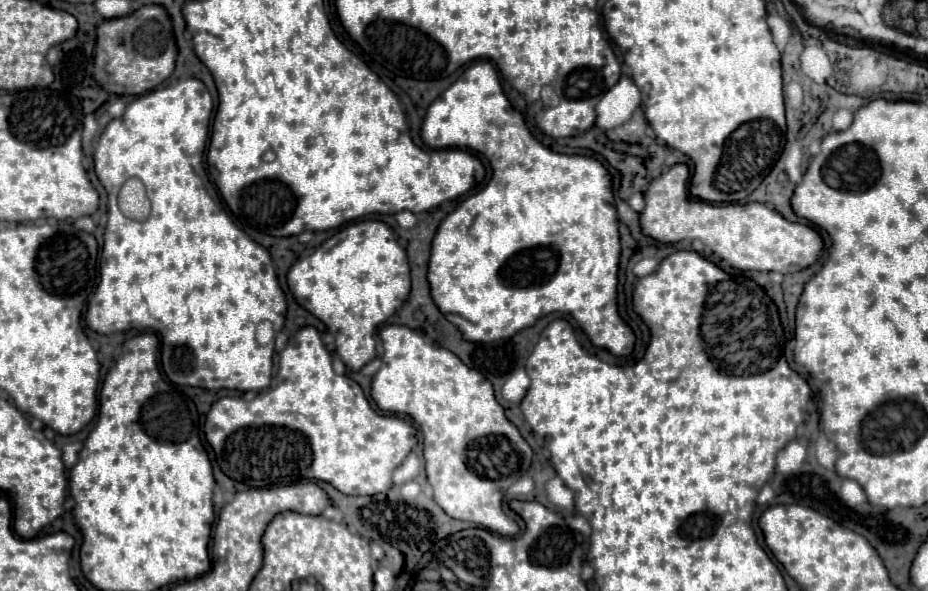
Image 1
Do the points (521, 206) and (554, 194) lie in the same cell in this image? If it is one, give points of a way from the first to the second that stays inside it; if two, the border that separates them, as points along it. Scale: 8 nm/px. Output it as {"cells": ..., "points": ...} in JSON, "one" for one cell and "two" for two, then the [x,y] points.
{"cells":"one","points":[[537,199]]}

